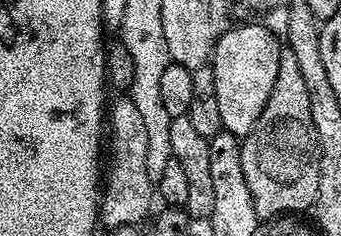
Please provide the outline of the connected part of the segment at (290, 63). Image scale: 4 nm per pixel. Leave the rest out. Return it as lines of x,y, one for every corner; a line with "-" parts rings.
287,48
282,49
279,74
275,86
255,128
241,139
243,180
247,180
247,192
255,204
258,219
273,218
276,214
293,214
314,205
319,192
319,160
317,133
311,120
311,100
307,96
307,84
299,72
299,63

